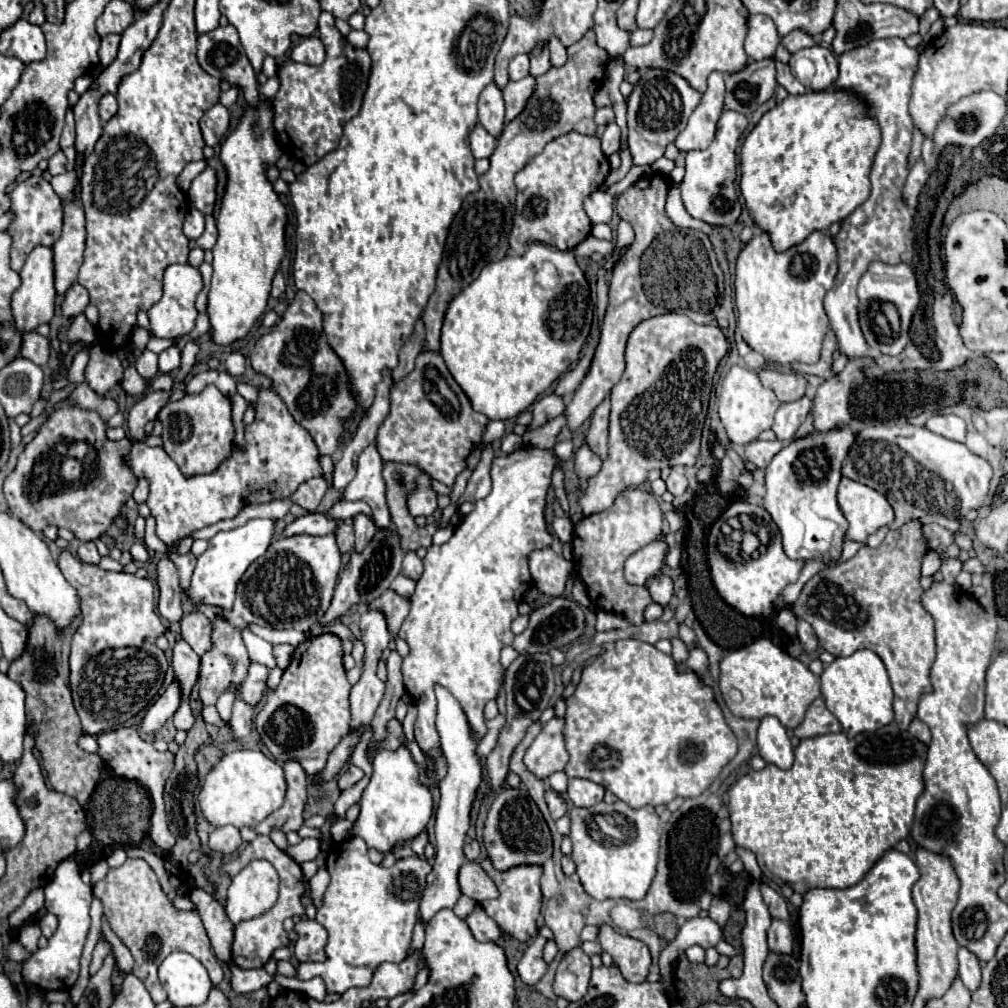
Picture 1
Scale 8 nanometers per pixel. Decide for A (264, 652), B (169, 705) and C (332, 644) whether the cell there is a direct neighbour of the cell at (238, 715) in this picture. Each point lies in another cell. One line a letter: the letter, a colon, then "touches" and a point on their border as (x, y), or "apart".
A: apart
B: apart
C: touches (254, 718)

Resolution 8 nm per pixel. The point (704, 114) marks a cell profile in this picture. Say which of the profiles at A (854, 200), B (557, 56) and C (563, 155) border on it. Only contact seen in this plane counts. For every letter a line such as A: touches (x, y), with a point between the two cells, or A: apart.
A: apart
B: apart
C: apart

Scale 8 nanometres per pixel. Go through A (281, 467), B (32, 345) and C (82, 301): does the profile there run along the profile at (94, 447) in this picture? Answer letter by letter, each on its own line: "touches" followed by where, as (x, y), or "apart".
A: touches (130, 462)
B: apart
C: apart

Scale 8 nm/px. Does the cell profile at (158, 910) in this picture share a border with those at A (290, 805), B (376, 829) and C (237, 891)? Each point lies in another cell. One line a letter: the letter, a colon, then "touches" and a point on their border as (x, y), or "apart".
A: apart
B: apart
C: apart

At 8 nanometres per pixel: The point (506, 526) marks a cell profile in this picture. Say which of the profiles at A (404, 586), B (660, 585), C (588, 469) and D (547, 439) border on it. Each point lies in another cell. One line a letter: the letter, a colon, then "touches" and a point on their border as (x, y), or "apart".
A: touches (414, 589)
B: apart
C: apart
D: touches (540, 448)

